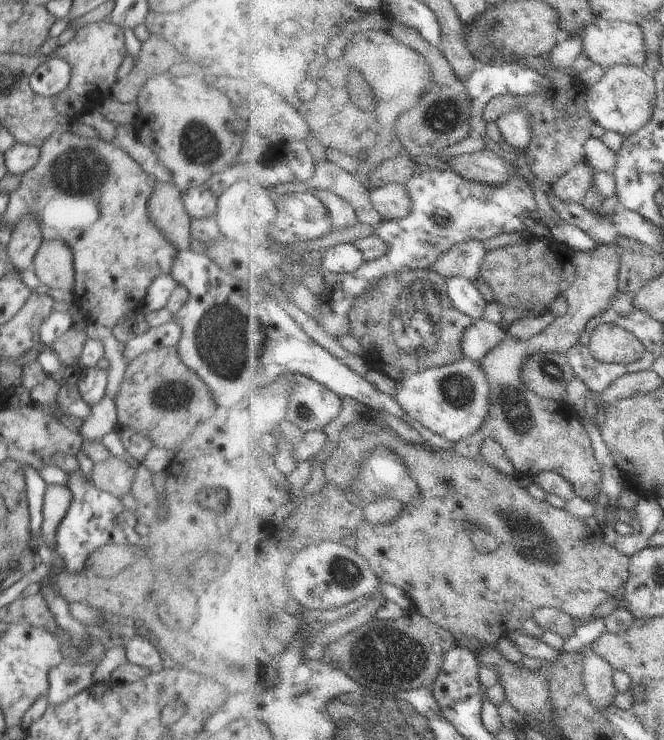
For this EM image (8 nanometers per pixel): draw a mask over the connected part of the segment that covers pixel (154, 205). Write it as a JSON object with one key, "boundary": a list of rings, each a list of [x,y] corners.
{"boundary":[[[158,181],[148,205],[151,222],[177,252],[190,249],[191,242],[192,218],[185,210],[182,194],[175,185]]]}

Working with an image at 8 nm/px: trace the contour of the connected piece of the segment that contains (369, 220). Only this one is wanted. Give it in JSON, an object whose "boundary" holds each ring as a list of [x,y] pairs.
{"boundary":[[[329,160],[320,162],[317,166],[316,175],[312,179],[304,182],[283,182],[283,185],[295,192],[334,192],[350,202],[363,224],[376,226],[376,224],[381,225],[386,221],[372,203],[371,194],[373,190],[368,190],[358,177],[352,176],[342,166]]]}

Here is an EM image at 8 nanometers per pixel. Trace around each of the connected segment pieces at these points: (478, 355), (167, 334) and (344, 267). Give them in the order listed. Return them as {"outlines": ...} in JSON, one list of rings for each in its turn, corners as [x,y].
{"outlines":[[[[485,320],[477,321],[467,332],[463,341],[465,354],[474,361],[484,360],[506,338],[508,330],[501,324]]],[[[174,320],[151,328],[146,334],[128,340],[123,348],[123,358],[128,363],[153,348],[177,347],[181,340],[181,333],[181,327]]],[[[354,243],[330,248],[324,262],[325,273],[354,273],[367,262],[367,259],[365,253]]]]}

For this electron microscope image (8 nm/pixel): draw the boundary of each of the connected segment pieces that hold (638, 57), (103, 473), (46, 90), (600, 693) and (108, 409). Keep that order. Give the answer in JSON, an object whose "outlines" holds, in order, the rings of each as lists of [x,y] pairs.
{"outlines":[[[[607,19],[594,20],[583,34],[584,51],[595,65],[614,69],[625,65],[644,67],[648,61],[644,25]]],[[[111,457],[104,463],[96,463],[90,482],[95,488],[122,498],[128,496],[134,485],[137,469],[129,465],[126,459]]],[[[48,58],[29,78],[31,90],[42,97],[56,97],[67,90],[72,68],[59,58]]],[[[591,646],[584,650],[585,659],[585,684],[593,704],[602,712],[614,705],[618,696],[615,684],[614,666],[603,657],[600,657]]],[[[104,396],[100,403],[92,407],[92,413],[83,422],[79,431],[84,441],[101,442],[105,434],[116,430],[118,422],[115,402]]]]}

